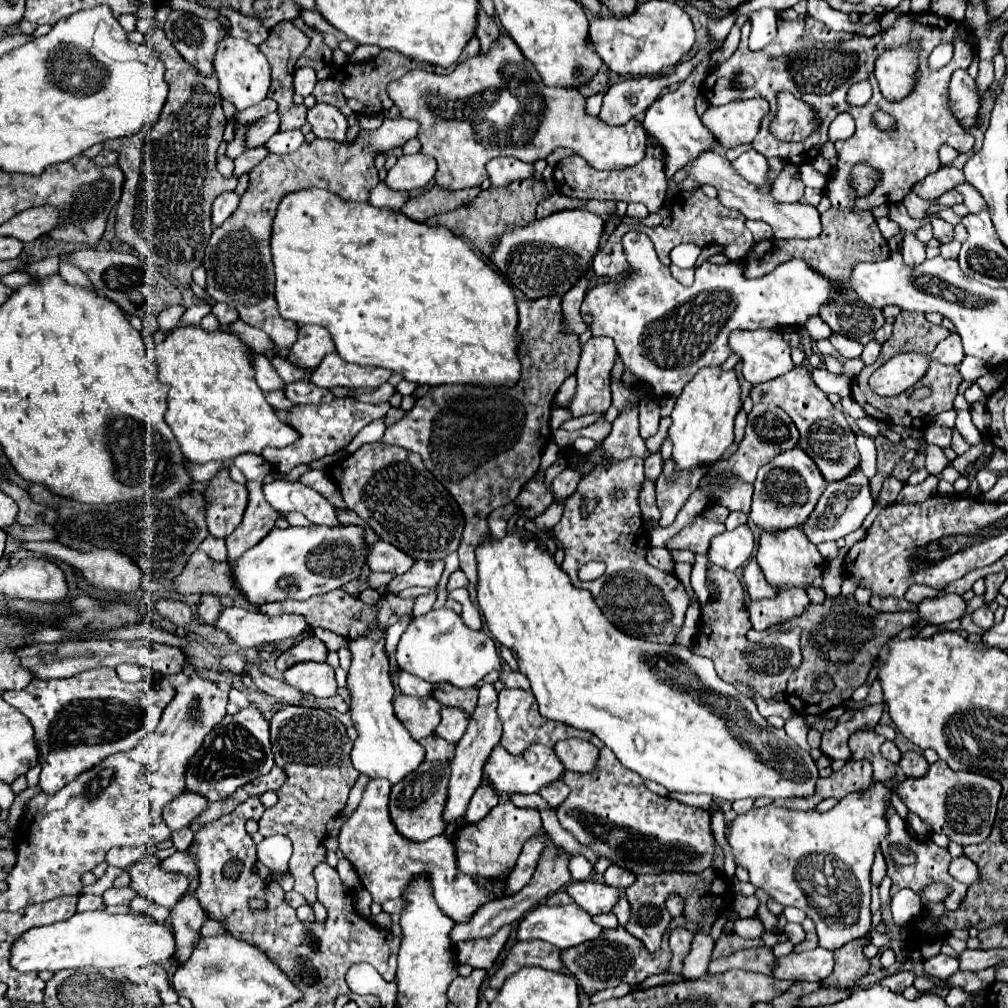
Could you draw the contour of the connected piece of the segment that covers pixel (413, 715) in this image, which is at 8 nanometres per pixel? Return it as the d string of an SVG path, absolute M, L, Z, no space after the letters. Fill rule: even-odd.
M398 695L394 699L394 711L398 719L406 725L406 729L416 741L434 733L440 721L440 709L442 705L434 697Z

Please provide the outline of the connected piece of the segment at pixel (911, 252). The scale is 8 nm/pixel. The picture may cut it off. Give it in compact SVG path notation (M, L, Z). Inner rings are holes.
M904 233L904 237L902 237L902 257L904 257L906 265L922 263L926 259L924 249L926 247L922 245L922 241L916 239L914 233Z

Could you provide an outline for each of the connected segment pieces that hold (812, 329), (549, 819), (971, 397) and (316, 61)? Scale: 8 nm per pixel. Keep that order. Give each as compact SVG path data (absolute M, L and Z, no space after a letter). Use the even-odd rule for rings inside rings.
M820 317L808 319L808 325L806 325L806 329L808 329L808 333L810 333L810 337L812 337L814 341L828 339L828 337L830 337L830 333L832 333L832 329L830 329L830 327L826 327L826 325L820 321Z
M550 807L549 810L539 811L543 827L550 839L556 845L560 845L570 855L580 853L581 855L584 855L592 865L595 864L598 857L593 853L590 847L578 843L571 833L562 828L556 816L554 807Z
M973 383L972 386L968 388L963 395L970 405L973 405L976 402L985 404L987 400L987 397L976 383Z
M300 17L292 21L298 29L302 29L308 39L310 39L310 47L304 51L304 55L300 57L300 61L296 63L296 67L314 67L314 69L320 69L328 63L332 63L332 49L324 43L324 37L320 31L314 31L310 29Z

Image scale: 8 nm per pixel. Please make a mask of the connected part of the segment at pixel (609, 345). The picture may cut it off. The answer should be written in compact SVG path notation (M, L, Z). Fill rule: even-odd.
M590 337L578 363L578 387L570 403L574 417L604 413L610 407L610 371L618 357L610 337Z

